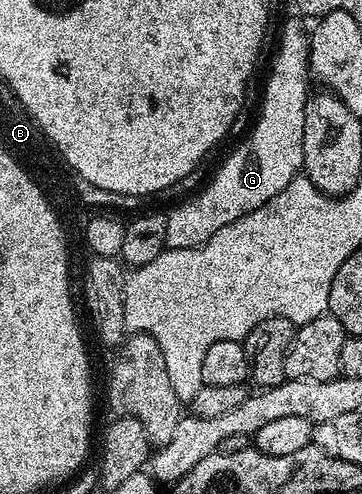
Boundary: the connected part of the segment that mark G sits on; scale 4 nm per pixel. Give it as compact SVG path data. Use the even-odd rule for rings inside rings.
M300 18L289 19L281 31L269 76L265 79L265 92L261 95L261 108L249 136L226 157L213 180L198 195L186 203L167 211L166 244L169 247L198 247L207 241L223 225L239 221L247 213L267 205L275 193L283 193L296 175L302 174L303 129L305 128L305 102L311 94L309 74L310 32L300 23Z

